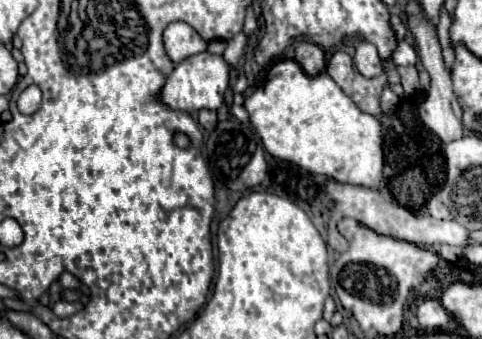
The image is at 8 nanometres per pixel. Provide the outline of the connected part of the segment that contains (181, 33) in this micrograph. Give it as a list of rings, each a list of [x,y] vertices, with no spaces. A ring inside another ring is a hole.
[[[176,21],[164,29],[164,49],[168,59],[176,65],[184,61],[184,57],[206,51],[208,43],[186,23]]]

